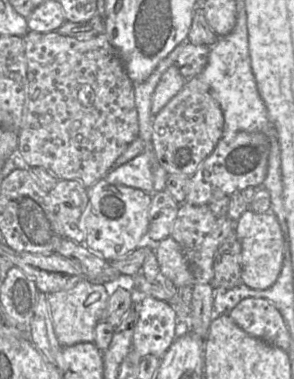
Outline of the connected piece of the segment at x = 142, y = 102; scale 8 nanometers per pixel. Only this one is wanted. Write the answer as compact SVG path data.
M182 42L178 44L164 59L162 59L156 69L151 73L151 75L139 84L135 84L134 96L135 104L138 113L139 122L139 136L138 138L142 142L146 142L145 150L153 152L153 147L151 143L152 135L152 96L155 88L162 76L162 74L172 65L176 63L178 55L184 48L187 42Z

